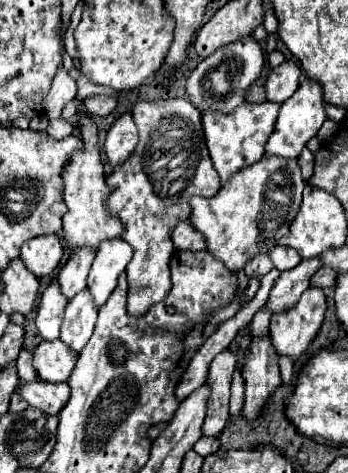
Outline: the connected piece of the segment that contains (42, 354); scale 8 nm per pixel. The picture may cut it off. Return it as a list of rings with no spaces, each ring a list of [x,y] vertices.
[[[61,339],[41,341],[33,349],[33,367],[45,381],[67,381],[75,361],[77,355]]]

